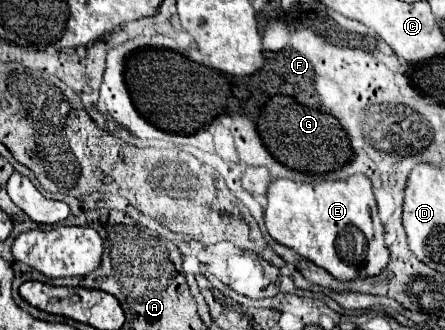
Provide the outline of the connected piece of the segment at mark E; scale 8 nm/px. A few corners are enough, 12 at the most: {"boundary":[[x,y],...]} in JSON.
{"boundary":[[364,174],[268,184],[278,244],[352,280],[386,268]]}

